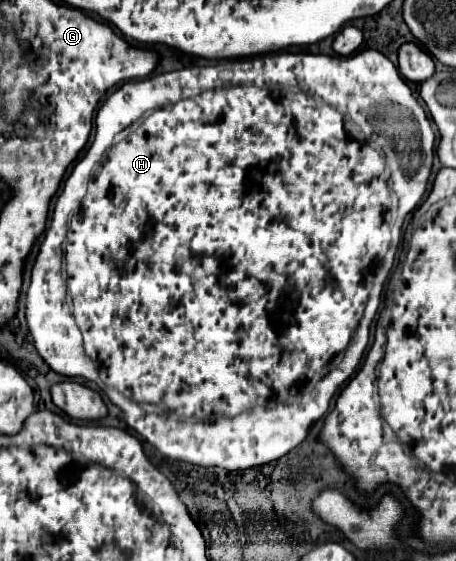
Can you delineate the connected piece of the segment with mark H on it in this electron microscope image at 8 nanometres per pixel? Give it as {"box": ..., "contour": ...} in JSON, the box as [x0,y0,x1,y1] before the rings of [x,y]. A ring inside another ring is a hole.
{"box":[26,49,436,471],"contour":[[[364,49],[350,57],[283,51],[279,55],[270,53],[244,61],[224,61],[214,67],[188,67],[124,83],[100,107],[90,151],[66,179],[54,207],[52,223],[40,241],[40,253],[26,293],[26,319],[38,353],[56,373],[98,383],[104,395],[124,411],[126,424],[166,457],[202,467],[224,467],[228,471],[248,469],[284,457],[300,445],[308,435],[308,429],[324,417],[332,395],[360,363],[368,345],[366,323],[372,323],[372,317],[377,314],[386,280],[401,245],[405,220],[397,221],[398,205],[410,213],[422,201],[432,169],[434,143],[436,135],[426,111],[402,81],[397,66],[376,49]],[[64,249],[66,281],[62,279]],[[313,380],[318,383],[312,391],[304,393],[306,383]]]}

